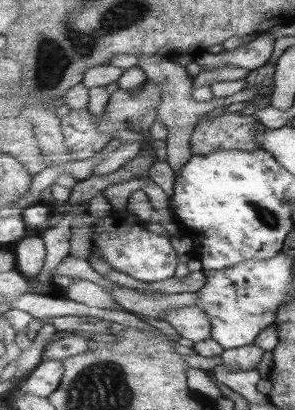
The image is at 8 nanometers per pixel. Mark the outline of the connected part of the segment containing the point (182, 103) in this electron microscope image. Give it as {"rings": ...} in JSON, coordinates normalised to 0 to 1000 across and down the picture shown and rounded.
{"rings":[[[475,132],[471,161],[498,173],[512,200],[529,200],[553,222],[553,244],[539,261],[539,293],[553,295],[573,315],[563,383],[603,422],[620,402],[654,380],[651,337],[668,310],[692,293],[688,285],[725,268],[749,268],[790,251],[854,246],[878,229],[878,217],[827,217],[786,237],[732,237],[719,246],[664,246],[651,234],[658,222],[658,190],[637,178],[631,161],[583,144],[546,141],[536,132]]]}

